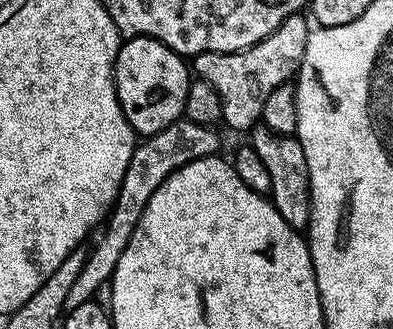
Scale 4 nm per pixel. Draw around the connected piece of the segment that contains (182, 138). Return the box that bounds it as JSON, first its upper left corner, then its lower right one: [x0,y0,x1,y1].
[66,119,222,310]

